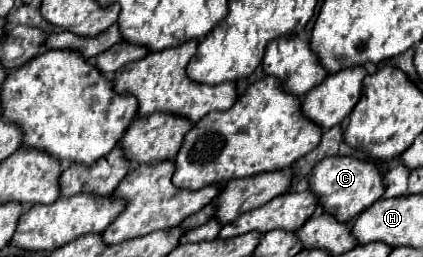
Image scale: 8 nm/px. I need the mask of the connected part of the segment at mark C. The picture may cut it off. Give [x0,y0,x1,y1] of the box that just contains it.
[310,156,384,222]

